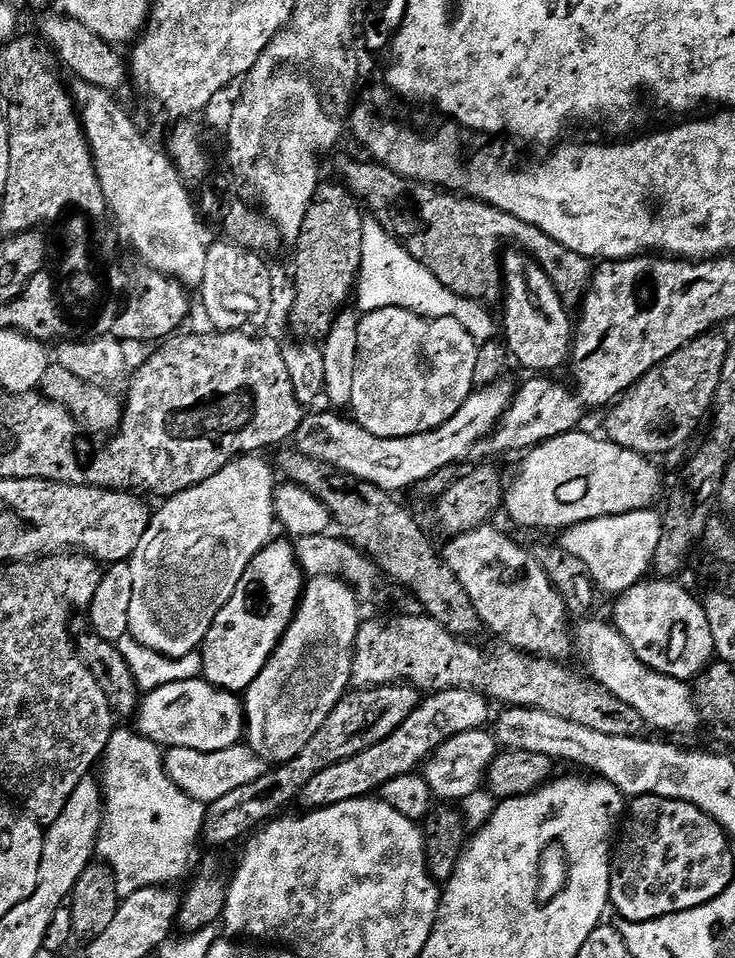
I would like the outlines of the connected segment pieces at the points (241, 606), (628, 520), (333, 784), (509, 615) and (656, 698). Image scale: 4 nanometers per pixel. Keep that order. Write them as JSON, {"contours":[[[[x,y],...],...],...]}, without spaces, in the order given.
{"contours":[[[[284,540],[274,541],[269,548],[262,549],[249,562],[248,569],[241,574],[240,581],[236,584],[236,589],[229,594],[228,601],[217,610],[216,617],[213,618],[212,625],[209,626],[208,633],[204,636],[204,649],[200,652],[201,658],[204,659],[203,679],[207,680],[209,684],[215,684],[218,688],[231,689],[236,675],[248,668],[250,654],[261,644],[260,636],[263,635],[263,632],[277,632],[277,634],[284,635],[280,631],[280,627],[288,623],[292,600],[300,599],[302,595],[300,576],[302,577],[302,569],[298,563],[297,553],[294,551],[293,545],[288,545]]],[[[652,508],[636,509],[632,512],[612,512],[589,524],[573,523],[559,545],[568,555],[578,558],[586,566],[593,579],[602,580],[603,588],[619,594],[632,588],[649,573],[657,546],[663,534],[663,515]]],[[[464,688],[441,690],[442,692],[428,699],[425,704],[423,701],[414,708],[411,716],[383,741],[355,757],[325,768],[316,777],[308,780],[305,788],[298,795],[299,802],[304,804],[302,806],[324,807],[377,793],[391,780],[415,773],[420,768],[418,766],[441,745],[443,747],[453,737],[463,733],[466,728],[460,723],[463,722],[463,716],[467,714],[470,704],[485,703],[485,696],[477,691]]],[[[493,523],[481,524],[475,529],[453,537],[444,550],[442,561],[458,578],[459,585],[470,598],[481,623],[490,628],[503,641],[517,646],[531,654],[551,658],[562,658],[570,642],[566,640],[567,601],[555,589],[544,567],[537,562],[533,553],[529,554],[510,537],[493,527]]],[[[584,620],[576,628],[574,650],[585,664],[587,675],[602,685],[614,698],[624,704],[625,709],[637,712],[644,720],[649,720],[656,728],[681,728],[692,732],[701,727],[700,713],[696,710],[694,692],[683,680],[648,668],[635,656],[630,642],[622,638],[615,623],[604,620]]]]}

